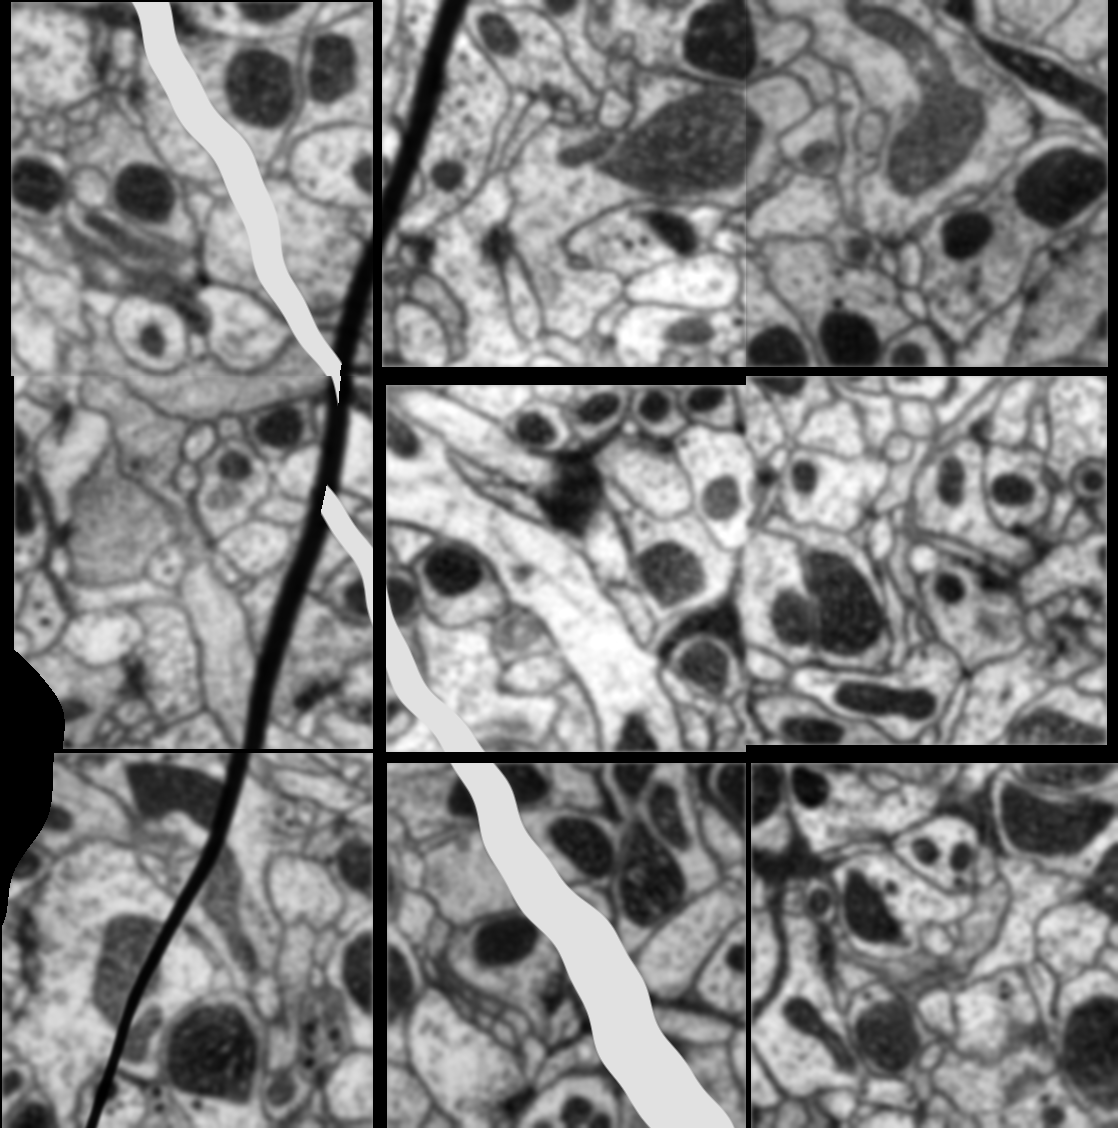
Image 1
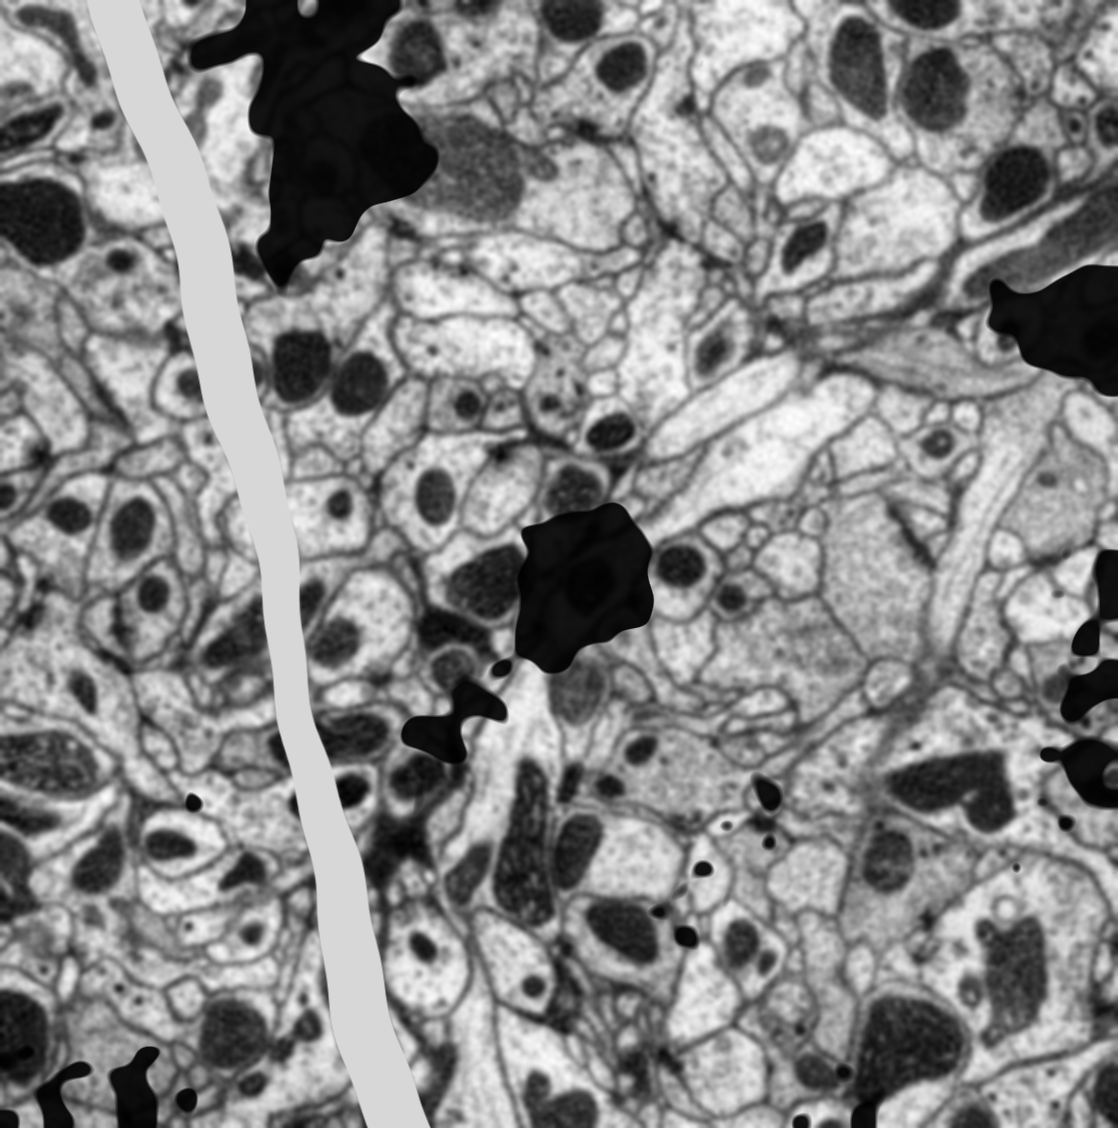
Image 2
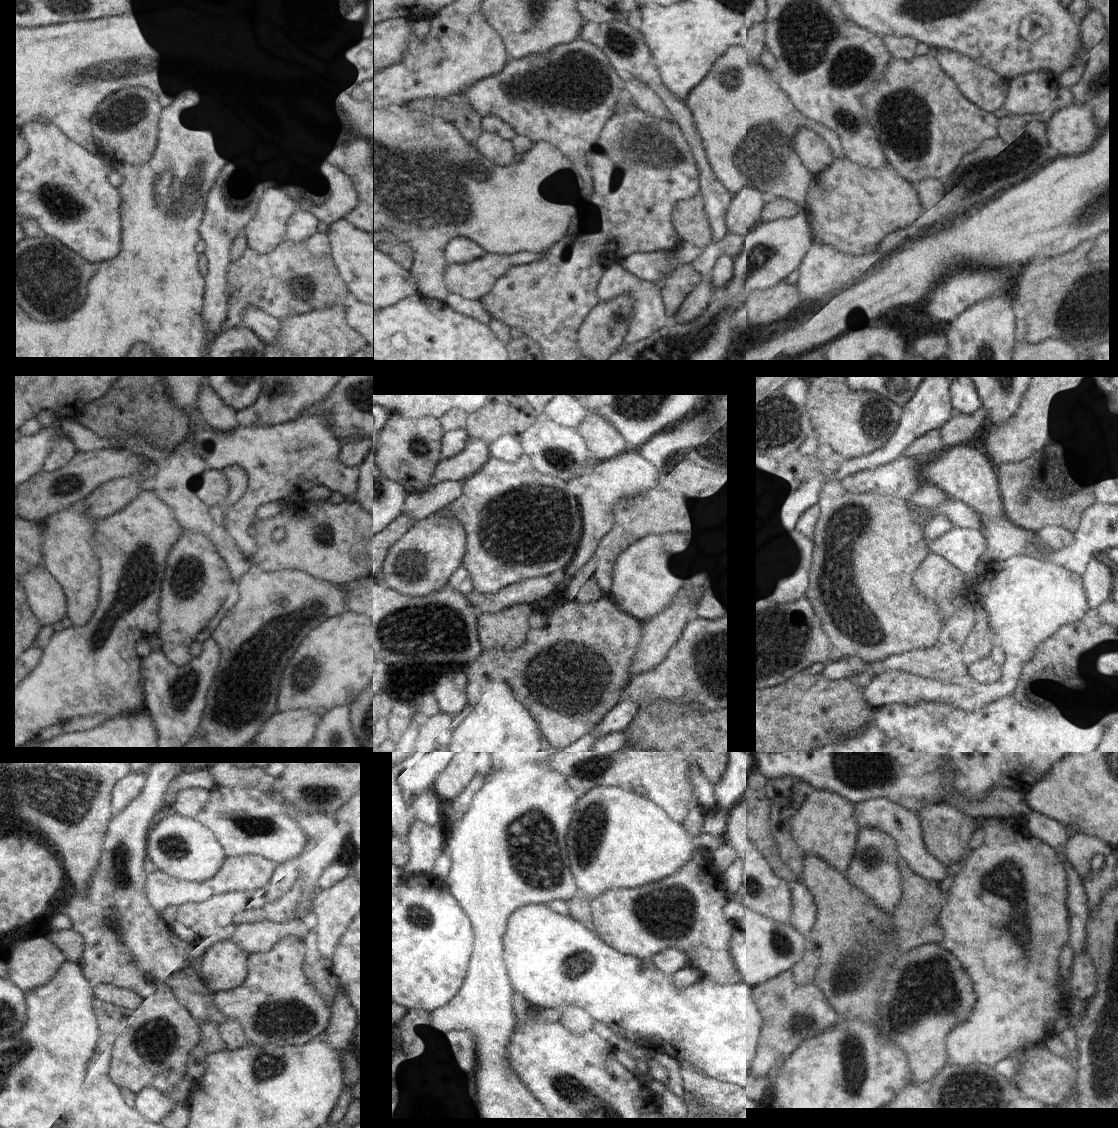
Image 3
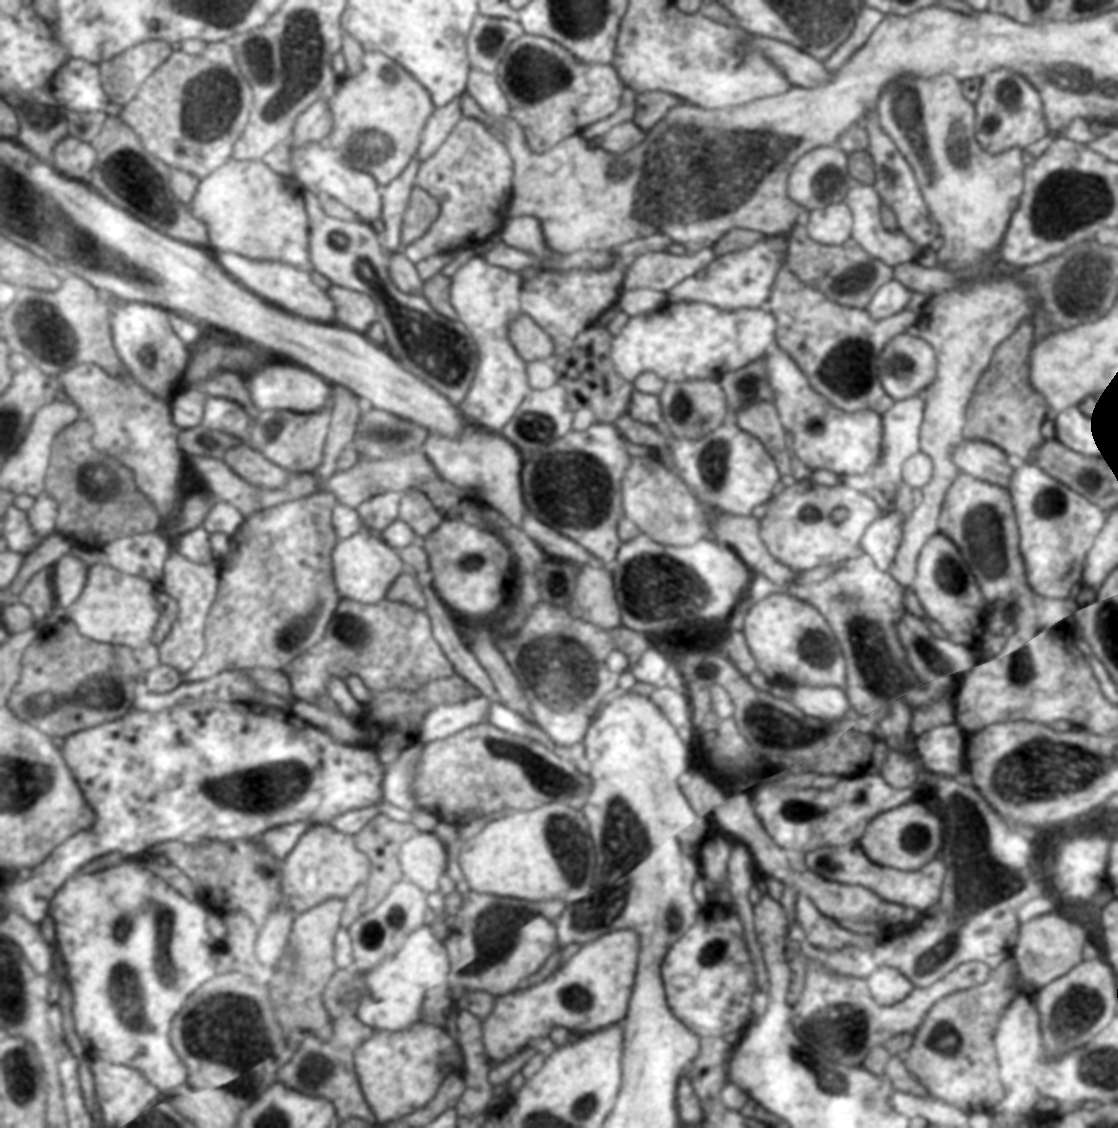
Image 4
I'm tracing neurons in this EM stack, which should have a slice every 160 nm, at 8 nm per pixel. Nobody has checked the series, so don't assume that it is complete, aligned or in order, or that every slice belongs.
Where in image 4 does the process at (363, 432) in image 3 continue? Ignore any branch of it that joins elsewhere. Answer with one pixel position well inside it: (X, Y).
(749, 386)

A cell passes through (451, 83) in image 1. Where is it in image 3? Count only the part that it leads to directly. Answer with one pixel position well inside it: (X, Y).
(642, 166)

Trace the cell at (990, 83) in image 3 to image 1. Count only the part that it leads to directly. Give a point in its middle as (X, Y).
(122, 50)

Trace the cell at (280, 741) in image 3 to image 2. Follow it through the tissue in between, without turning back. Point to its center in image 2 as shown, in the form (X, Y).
(352, 693)

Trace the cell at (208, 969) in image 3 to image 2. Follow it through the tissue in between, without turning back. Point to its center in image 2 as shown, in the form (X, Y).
(187, 1000)

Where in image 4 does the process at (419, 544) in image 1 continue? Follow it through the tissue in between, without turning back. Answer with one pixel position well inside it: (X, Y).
(416, 511)

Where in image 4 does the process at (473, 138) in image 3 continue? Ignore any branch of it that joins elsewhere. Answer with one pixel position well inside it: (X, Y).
(649, 109)

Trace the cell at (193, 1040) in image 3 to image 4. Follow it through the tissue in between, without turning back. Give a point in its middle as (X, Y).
(952, 1054)

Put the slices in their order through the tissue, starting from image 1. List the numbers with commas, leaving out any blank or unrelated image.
1, 2, 4, 3

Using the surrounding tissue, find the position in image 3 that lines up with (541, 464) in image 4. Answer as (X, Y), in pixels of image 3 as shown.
(555, 502)

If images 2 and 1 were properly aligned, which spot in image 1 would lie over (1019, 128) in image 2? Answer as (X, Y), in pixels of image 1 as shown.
(133, 146)

